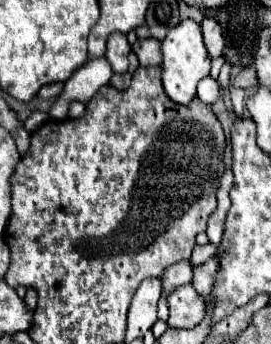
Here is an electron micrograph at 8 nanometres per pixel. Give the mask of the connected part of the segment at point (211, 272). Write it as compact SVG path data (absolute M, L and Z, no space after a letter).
M216 257L208 259L200 269L198 269L198 267L194 269L192 285L194 285L194 289L198 289L198 293L202 293L204 297L208 297L208 293L210 293L210 287L212 287L212 283L214 283L216 271L218 271L218 261L216 261Z

